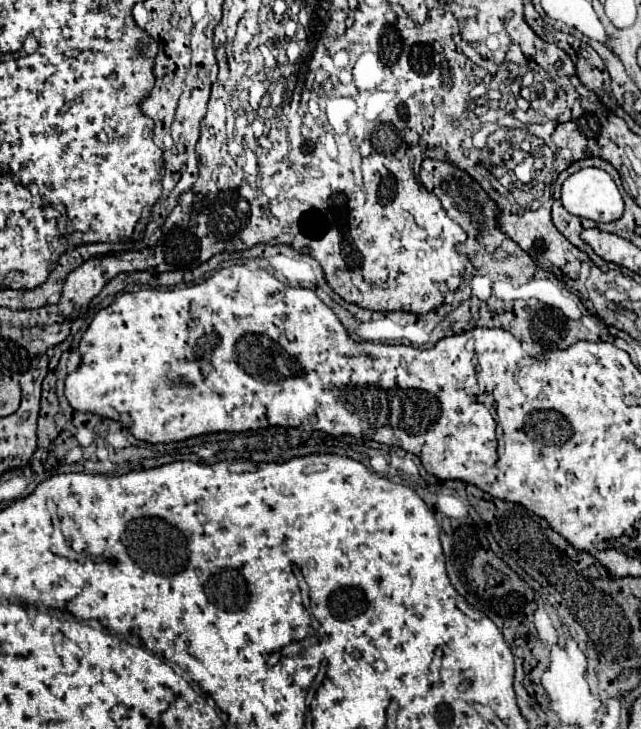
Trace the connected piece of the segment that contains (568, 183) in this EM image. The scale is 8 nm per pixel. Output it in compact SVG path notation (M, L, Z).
M584 167L578 173L570 175L562 185L562 203L568 213L586 217L586 219L592 219L598 223L616 221L624 213L624 199L620 195L614 179L604 169L598 169L598 167Z

